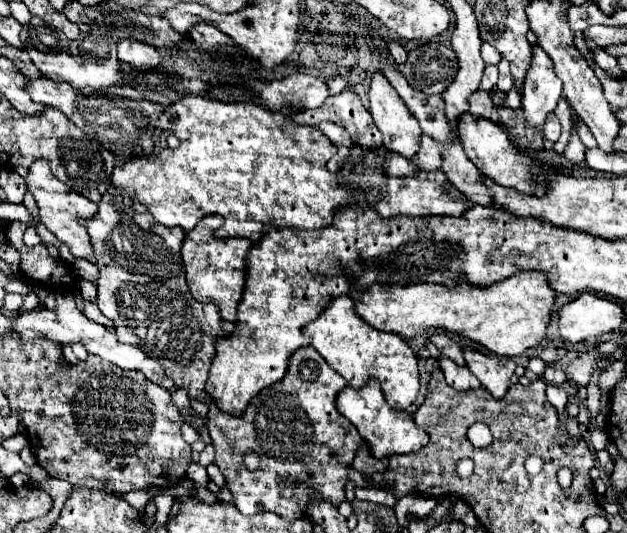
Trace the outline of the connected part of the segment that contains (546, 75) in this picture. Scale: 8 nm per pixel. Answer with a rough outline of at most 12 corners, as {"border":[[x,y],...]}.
{"border":[[532,48],[522,110],[542,128],[554,112],[562,82],[548,54]]}

